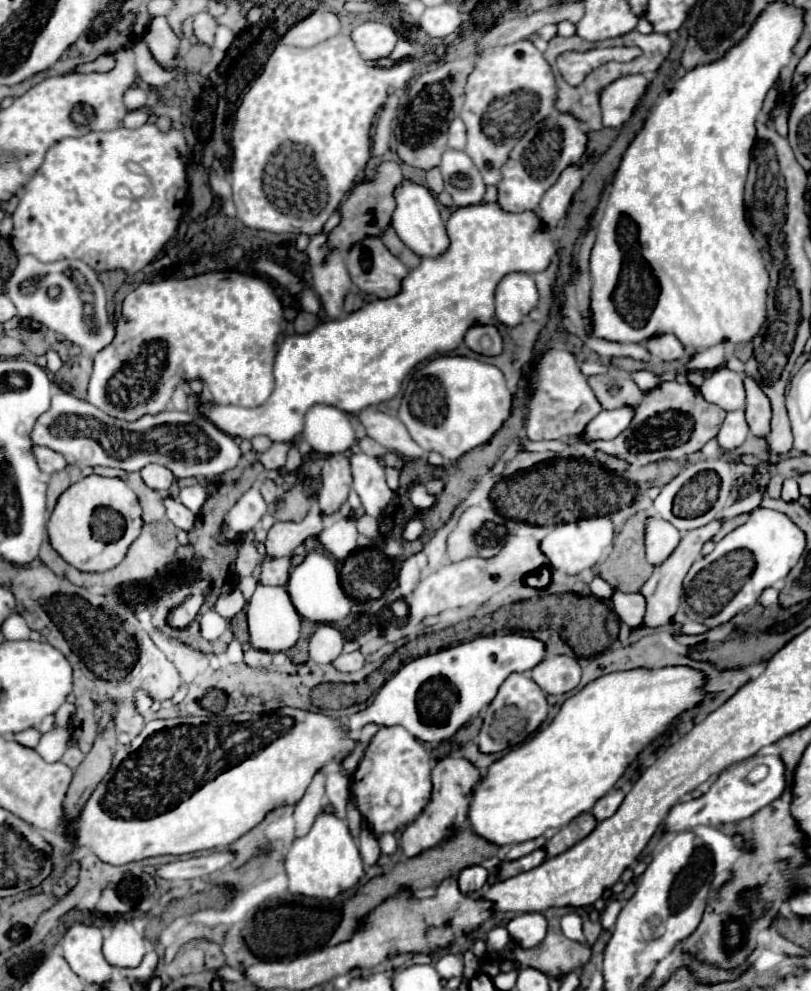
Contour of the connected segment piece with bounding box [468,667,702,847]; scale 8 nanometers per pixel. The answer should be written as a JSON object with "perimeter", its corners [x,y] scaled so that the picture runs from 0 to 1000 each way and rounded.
{"perimeter":[[[816,673],[816,675],[779,675],[764,679],[750,679],[732,685],[710,701],[698,705],[686,724],[668,732],[649,748],[626,756],[614,768],[609,768],[599,782],[587,790],[584,802],[577,814],[577,830],[584,843],[599,847],[607,853],[636,853],[666,845],[676,835],[695,835],[700,828],[720,818],[727,818],[732,810],[747,802],[769,776],[784,766],[784,762],[848,713],[866,705],[866,681],[848,673]]]}

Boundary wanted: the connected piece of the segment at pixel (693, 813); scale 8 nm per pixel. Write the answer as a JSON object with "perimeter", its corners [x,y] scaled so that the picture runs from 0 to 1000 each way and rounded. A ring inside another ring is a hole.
{"perimeter":[[[945,762],[945,764],[930,764],[922,770],[908,772],[900,778],[893,778],[885,782],[885,786],[878,790],[878,794],[873,796],[873,800],[868,800],[861,806],[851,806],[843,810],[834,810],[826,816],[826,822],[821,826],[821,841],[834,841],[834,839],[843,839],[848,835],[858,835],[858,832],[898,832],[898,830],[908,830],[912,826],[920,826],[925,822],[930,822],[932,818],[937,818],[940,814],[949,812],[954,806],[959,806],[969,796],[969,772],[964,768],[962,762]],[[930,772],[947,772],[947,784],[937,790],[922,792],[917,790],[917,782],[930,774]]]}

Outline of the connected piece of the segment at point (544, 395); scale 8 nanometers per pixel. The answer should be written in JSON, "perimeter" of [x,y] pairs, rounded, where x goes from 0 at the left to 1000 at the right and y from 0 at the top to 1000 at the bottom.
{"perimeter":[[[698,350],[676,352],[656,374],[656,401],[651,405],[649,439],[654,445],[723,441],[723,429],[742,415],[740,405],[730,397],[723,378],[718,378],[710,360]]]}

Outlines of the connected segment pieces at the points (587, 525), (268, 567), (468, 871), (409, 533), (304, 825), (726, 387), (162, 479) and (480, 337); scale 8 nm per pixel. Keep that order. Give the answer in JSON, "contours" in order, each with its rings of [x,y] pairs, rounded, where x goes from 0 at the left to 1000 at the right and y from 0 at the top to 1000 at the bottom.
{"contours":[[[[730,522],[730,524],[715,524],[710,528],[693,528],[686,530],[668,546],[666,554],[671,554],[671,560],[676,562],[678,574],[698,576],[700,580],[710,580],[720,574],[727,574],[732,568],[737,568],[745,558],[752,554],[757,544],[757,528],[752,522]]],[[[326,560],[323,566],[323,578],[321,578],[321,588],[323,590],[353,590],[358,581],[359,565],[354,562],[335,564]]],[[[582,873],[582,875],[575,875],[567,879],[565,893],[572,903],[580,903],[580,901],[592,899],[597,895],[599,887],[602,887],[602,879],[594,873]]],[[[510,522],[510,524],[506,524],[506,526],[501,528],[496,542],[498,542],[501,546],[513,546],[513,544],[518,544],[523,538],[525,538],[523,526],[520,526],[518,522]]],[[[395,776],[387,782],[387,788],[377,796],[375,804],[365,812],[365,820],[363,820],[365,841],[375,841],[375,837],[380,837],[380,832],[385,832],[385,828],[390,826],[390,820],[395,820],[402,802],[400,792],[402,792],[402,776]]],[[[885,370],[871,380],[863,388],[863,397],[871,405],[885,409],[893,415],[908,415],[917,411],[915,378],[895,370]]],[[[180,469],[175,475],[173,475],[178,487],[192,495],[207,495],[215,487],[215,479],[207,471],[202,469]]],[[[582,328],[575,334],[572,346],[594,358],[614,358],[619,356],[619,340],[609,328]]]]}

